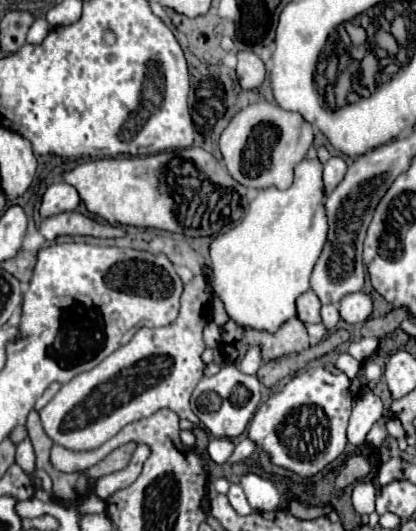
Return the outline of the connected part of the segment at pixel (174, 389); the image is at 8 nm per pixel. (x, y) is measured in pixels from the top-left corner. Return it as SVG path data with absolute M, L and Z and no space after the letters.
M195 275L183 291L181 297L181 311L179 317L165 327L149 329L141 327L133 339L113 351L109 357L105 357L97 367L79 373L69 383L65 383L59 393L39 411L41 423L45 433L53 439L53 443L71 449L71 451L91 451L103 445L107 439L111 439L117 431L121 431L125 425L139 421L143 417L151 417L155 411L167 407L173 409L181 419L189 419L191 423L199 425L199 419L189 407L189 399L193 389L197 387L199 379L203 377L205 363L201 359L201 353L205 351L203 341L203 327L211 321L211 285L205 275Z

